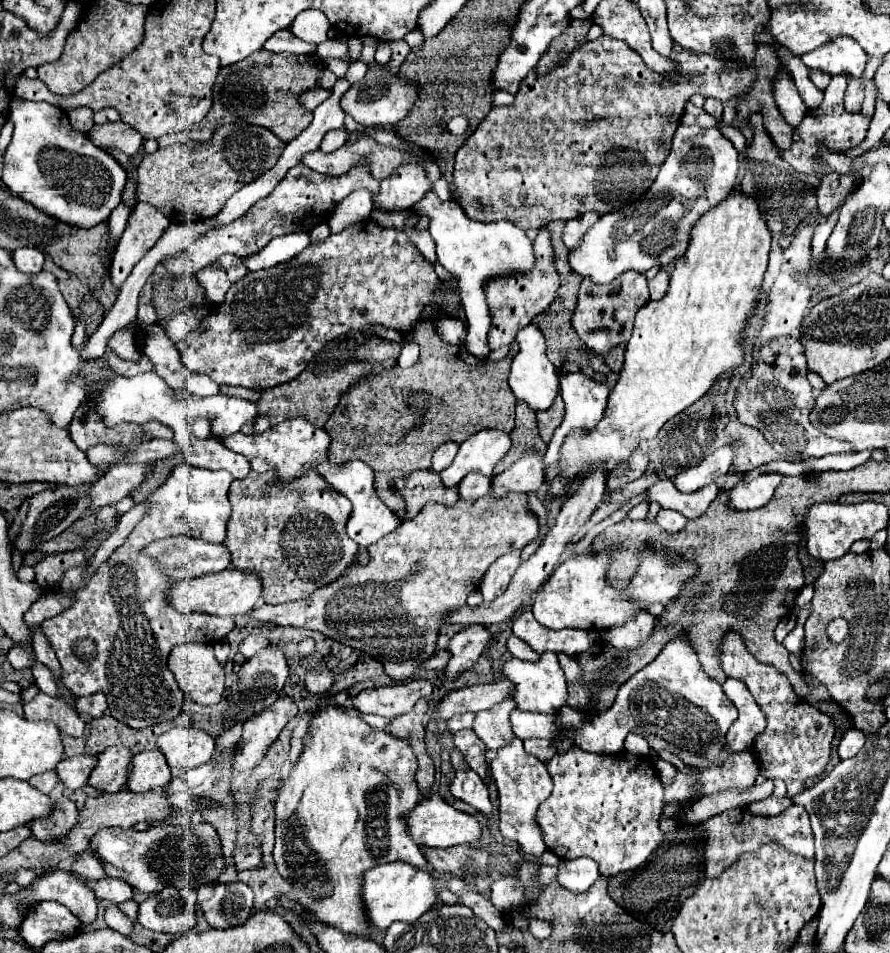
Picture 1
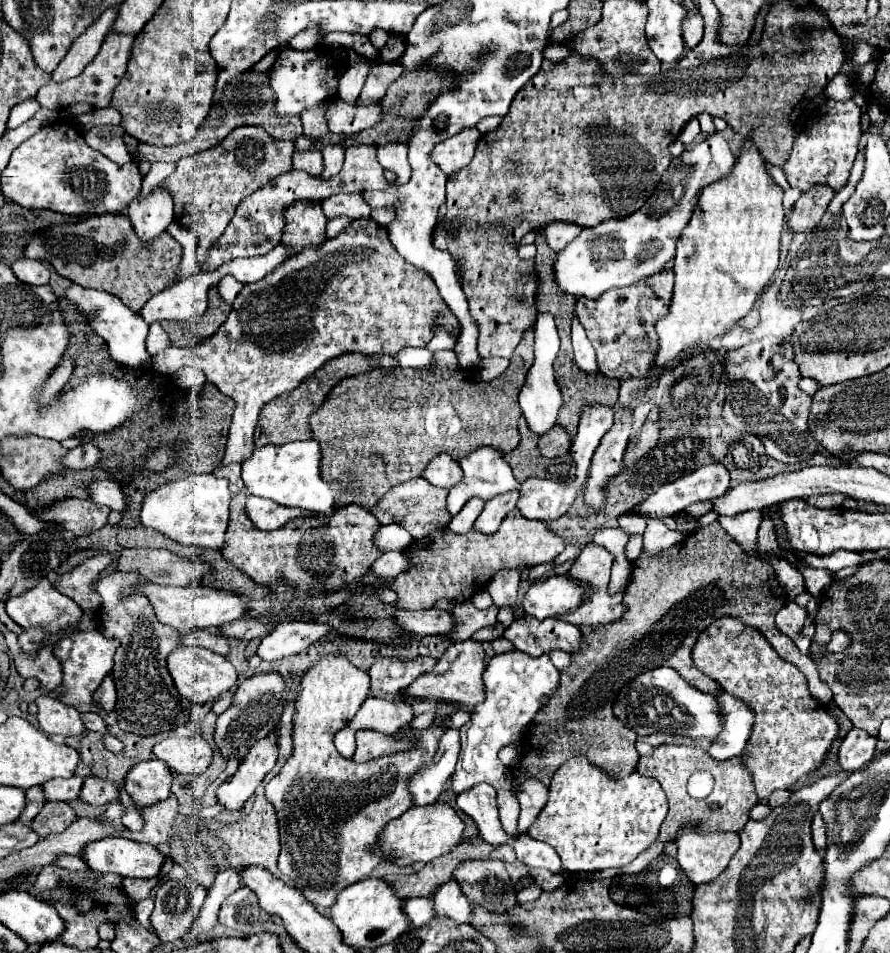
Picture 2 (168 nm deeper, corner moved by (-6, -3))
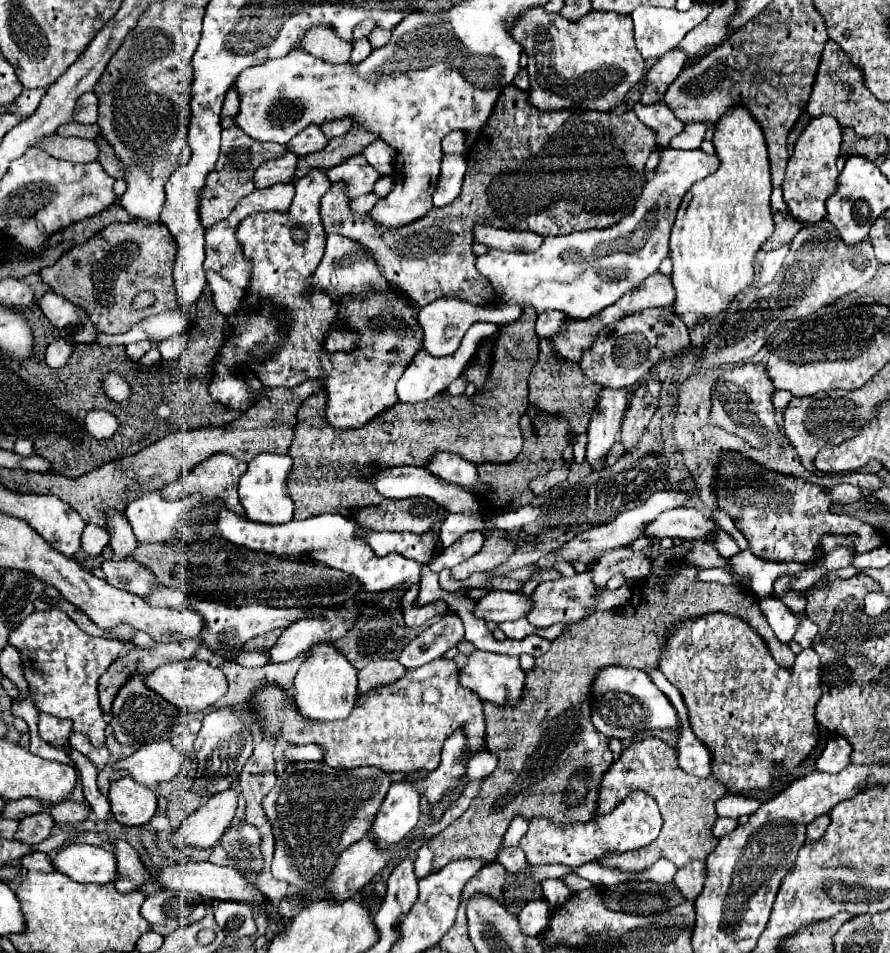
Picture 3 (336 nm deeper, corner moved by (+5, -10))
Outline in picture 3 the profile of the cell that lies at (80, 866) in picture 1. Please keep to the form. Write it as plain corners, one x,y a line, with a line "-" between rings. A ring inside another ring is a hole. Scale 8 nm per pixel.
32,852
28,856
24,856
20,860
20,864
26,868
26,870
40,870
40,872
56,872
56,868
52,866
52,860
48,854
44,852

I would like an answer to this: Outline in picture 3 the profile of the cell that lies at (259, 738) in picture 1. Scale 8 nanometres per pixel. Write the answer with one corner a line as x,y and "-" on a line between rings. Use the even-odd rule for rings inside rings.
240,782
224,792
212,794
206,804
200,808
174,832
170,838
178,848
196,846
196,848
210,848
218,844
222,834
228,830
236,806
238,806
238,788

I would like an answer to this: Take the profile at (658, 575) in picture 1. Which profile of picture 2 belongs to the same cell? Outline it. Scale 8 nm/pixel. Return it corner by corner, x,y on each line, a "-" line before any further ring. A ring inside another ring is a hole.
553,575
529,587
523,597
523,609
527,615
543,621
547,617
555,617
579,607
581,601
585,601
587,597
587,589
575,585
575,581
563,575

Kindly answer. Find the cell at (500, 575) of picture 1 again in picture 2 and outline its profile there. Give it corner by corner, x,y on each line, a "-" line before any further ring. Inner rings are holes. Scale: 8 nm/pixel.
465,599
461,603
455,605
453,609
453,629
449,633
445,633
443,637
449,639
449,641
465,641
469,639
475,631
483,629
483,627
489,627
489,625
495,625
497,621
497,607
493,605
491,609
487,611
479,611
475,609
475,605
471,603
471,599

